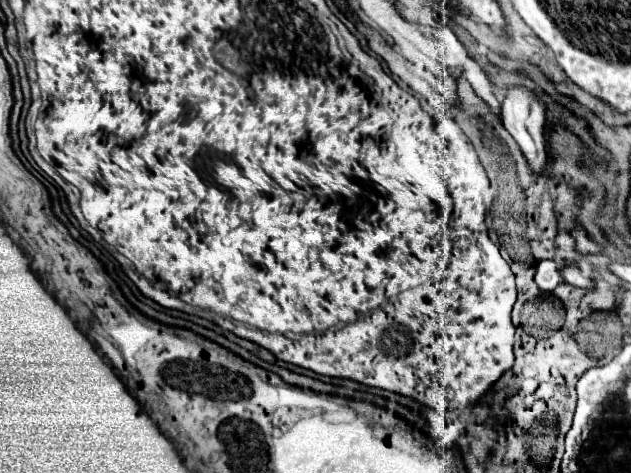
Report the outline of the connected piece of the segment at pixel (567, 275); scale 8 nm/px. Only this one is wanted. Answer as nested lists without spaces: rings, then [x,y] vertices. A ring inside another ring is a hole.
[[[568,266],[562,270],[562,278],[564,282],[576,286],[576,288],[592,288],[592,280],[590,278],[584,278],[580,268],[578,266]]]

